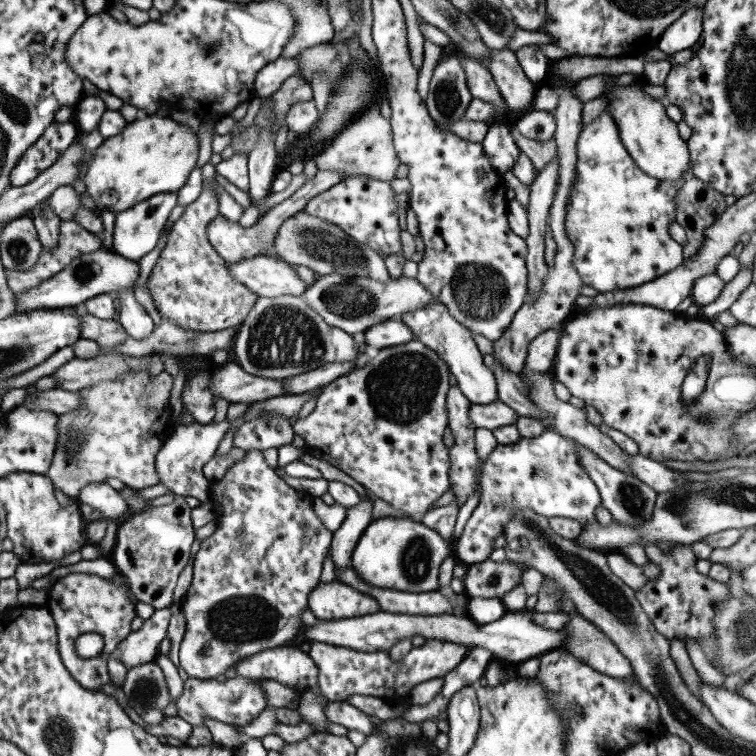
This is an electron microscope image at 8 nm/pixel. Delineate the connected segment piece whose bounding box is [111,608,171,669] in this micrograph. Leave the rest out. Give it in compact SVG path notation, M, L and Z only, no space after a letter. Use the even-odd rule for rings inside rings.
M169 608L154 610L139 629L131 631L117 643L111 655L121 661L126 669L153 662L159 654L159 642L166 637L169 615Z

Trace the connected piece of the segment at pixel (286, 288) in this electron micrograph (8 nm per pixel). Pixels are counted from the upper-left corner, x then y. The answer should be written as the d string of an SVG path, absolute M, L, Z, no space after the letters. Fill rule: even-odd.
M267 255L243 258L241 262L226 264L229 275L251 292L262 297L281 295L301 296L307 284L295 273L295 266Z

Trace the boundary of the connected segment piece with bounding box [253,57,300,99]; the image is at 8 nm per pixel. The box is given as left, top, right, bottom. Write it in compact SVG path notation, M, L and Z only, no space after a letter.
M279 58L263 66L256 74L253 95L260 99L269 97L289 77L298 72L297 59Z

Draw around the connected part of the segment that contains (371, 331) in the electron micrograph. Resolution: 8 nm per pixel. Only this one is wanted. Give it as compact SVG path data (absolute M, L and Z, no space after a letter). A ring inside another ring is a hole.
M393 318L373 324L363 333L363 341L368 351L376 351L388 346L393 346L414 340L411 329L399 318Z

